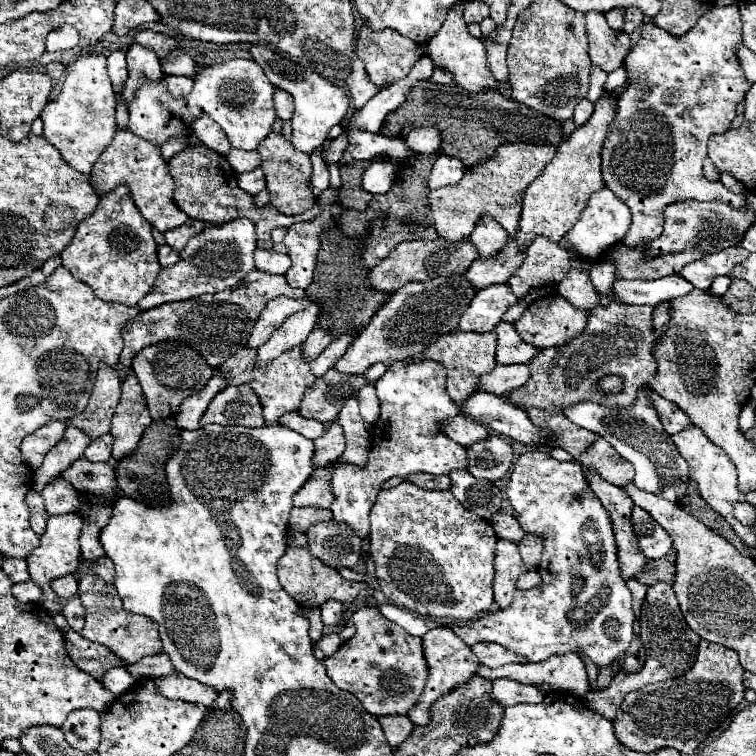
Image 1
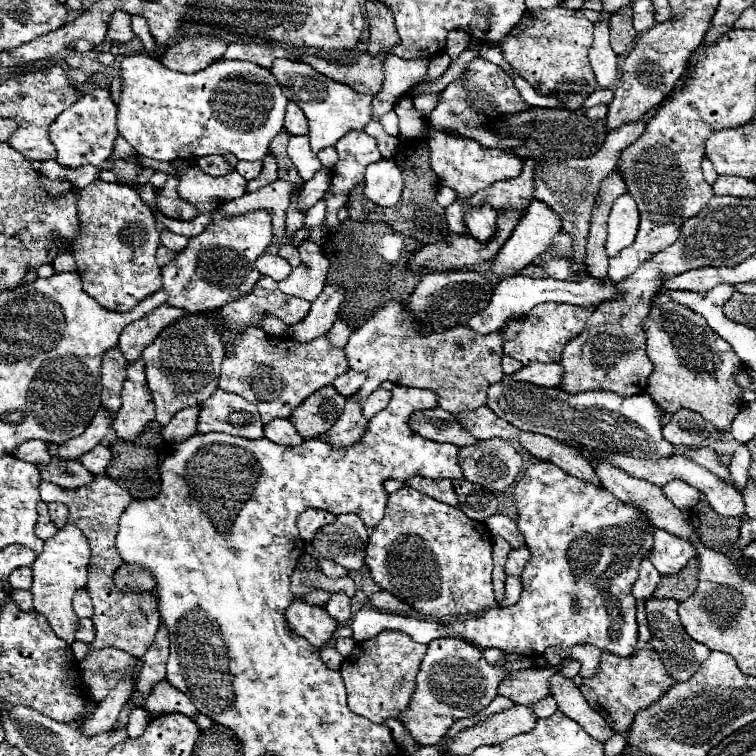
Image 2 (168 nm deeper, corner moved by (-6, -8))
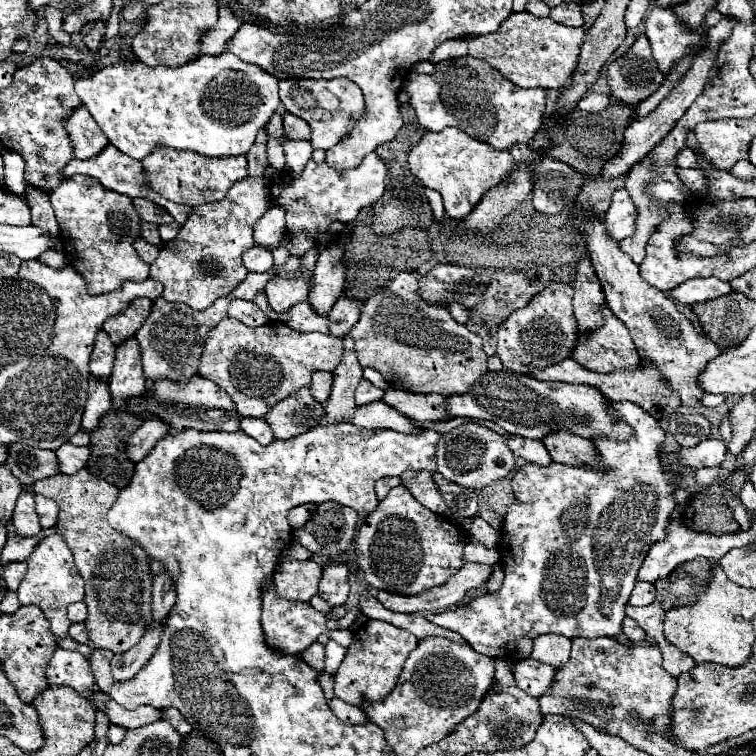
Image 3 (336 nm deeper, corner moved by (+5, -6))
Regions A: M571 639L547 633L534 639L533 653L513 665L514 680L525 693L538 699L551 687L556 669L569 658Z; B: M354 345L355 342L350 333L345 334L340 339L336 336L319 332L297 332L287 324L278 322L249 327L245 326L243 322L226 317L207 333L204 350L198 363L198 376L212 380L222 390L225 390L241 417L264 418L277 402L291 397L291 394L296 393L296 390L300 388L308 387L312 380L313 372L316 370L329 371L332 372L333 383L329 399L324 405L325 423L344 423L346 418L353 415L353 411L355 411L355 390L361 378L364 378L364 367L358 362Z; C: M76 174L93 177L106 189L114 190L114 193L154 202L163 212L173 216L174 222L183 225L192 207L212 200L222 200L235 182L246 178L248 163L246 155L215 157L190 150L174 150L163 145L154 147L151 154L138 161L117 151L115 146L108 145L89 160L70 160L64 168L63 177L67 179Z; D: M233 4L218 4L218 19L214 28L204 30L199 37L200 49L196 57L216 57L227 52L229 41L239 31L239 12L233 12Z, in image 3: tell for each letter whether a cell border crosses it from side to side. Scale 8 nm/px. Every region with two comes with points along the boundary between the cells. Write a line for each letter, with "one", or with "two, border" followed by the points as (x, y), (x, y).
A: two, border (529, 657), (553, 665), (556, 668)
B: two, border (342, 339), (340, 358), (332, 371)
C: two, border (140, 160), (144, 182), (151, 189), (171, 201), (185, 203), (191, 207)
D: one

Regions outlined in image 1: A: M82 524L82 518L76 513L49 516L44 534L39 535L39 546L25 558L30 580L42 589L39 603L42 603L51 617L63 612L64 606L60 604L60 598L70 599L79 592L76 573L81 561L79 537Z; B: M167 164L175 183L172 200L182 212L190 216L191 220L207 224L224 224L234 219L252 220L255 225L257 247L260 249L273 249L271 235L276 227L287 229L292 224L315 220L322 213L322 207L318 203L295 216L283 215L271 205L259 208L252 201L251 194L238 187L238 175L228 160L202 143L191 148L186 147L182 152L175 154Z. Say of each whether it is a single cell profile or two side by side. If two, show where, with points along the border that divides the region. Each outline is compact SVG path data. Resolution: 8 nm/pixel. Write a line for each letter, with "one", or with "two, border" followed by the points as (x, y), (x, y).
A: two, border (75, 575), (68, 573), (56, 577), (50, 583), (52, 589), (60, 597)
B: one

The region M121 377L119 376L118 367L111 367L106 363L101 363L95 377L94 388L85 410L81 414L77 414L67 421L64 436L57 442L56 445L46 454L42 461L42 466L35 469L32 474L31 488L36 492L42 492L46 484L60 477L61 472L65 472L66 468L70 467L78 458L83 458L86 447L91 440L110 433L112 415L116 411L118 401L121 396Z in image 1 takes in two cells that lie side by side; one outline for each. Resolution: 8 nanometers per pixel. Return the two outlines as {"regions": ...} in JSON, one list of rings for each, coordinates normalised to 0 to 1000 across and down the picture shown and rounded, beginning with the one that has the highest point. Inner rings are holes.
{"regions":[[[[134,480],[126,499],[124,513],[112,542],[94,553],[94,560],[106,569],[114,571],[120,582],[146,573],[148,549],[153,544],[156,530],[160,524],[160,499],[157,497],[156,485],[147,485],[140,480]]],[[[89,557],[85,577],[61,601],[56,616],[46,620],[42,627],[41,646],[48,651],[56,651],[61,640],[79,631],[103,606],[110,606],[114,591],[119,587],[119,577],[114,571]]]]}

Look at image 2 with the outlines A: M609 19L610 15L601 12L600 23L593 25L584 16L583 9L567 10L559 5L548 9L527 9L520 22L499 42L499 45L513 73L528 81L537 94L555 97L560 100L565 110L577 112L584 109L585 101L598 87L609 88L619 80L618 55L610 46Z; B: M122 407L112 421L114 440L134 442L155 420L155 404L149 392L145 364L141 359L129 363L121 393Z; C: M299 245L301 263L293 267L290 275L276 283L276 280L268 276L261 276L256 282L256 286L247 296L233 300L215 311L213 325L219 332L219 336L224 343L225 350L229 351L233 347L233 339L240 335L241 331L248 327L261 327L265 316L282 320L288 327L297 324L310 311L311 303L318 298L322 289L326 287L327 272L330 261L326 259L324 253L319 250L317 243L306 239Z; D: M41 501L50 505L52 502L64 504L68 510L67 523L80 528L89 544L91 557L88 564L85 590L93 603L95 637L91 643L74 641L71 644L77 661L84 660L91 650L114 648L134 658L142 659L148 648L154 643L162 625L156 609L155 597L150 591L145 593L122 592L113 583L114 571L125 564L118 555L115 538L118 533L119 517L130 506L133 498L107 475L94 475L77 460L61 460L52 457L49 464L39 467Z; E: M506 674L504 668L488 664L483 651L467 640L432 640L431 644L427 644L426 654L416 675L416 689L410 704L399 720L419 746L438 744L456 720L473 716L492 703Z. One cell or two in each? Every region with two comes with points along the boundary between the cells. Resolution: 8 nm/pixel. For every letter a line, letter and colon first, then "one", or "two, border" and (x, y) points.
A: two, border (595, 25), (592, 30), (592, 40), (588, 48), (587, 58), (599, 86)
B: one
C: two, border (278, 283), (277, 287), (283, 293), (302, 297), (310, 303)
D: two, border (95, 475), (91, 482), (74, 489), (68, 489), (56, 483), (42, 480)
E: one

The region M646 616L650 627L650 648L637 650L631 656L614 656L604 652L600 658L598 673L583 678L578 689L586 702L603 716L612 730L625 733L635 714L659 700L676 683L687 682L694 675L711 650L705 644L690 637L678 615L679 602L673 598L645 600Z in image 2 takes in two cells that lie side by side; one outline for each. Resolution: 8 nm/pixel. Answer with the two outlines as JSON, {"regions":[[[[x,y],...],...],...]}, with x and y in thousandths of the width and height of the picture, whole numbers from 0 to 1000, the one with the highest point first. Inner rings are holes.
{"regions":[[[[868,790],[853,794],[854,815],[860,829],[858,847],[861,860],[866,860],[881,882],[881,892],[896,903],[909,902],[918,893],[940,860],[933,852],[913,843],[897,813],[898,796],[890,791],[872,794]]],[[[854,857],[843,860],[829,869],[799,862],[794,870],[791,890],[783,896],[771,897],[765,911],[769,913],[775,929],[798,947],[810,966],[827,970],[833,964],[840,944],[845,939],[872,926],[894,903],[881,892],[881,882],[869,862]]]]}

